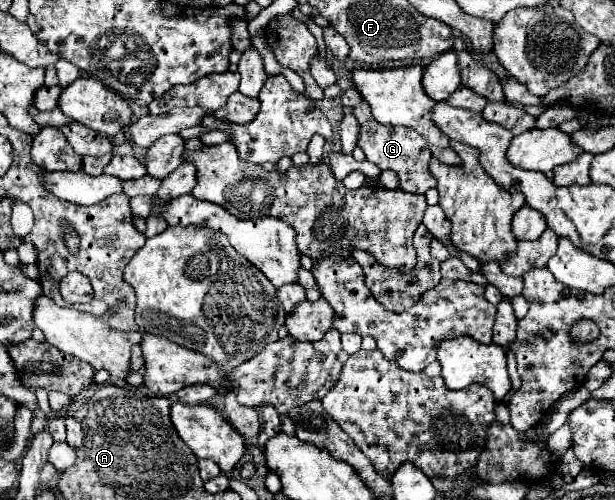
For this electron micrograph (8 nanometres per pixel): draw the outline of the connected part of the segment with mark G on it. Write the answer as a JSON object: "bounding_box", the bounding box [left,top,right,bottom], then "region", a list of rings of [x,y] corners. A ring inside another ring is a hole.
{"bounding_box":[354,102,436,194],"region":[[[360,102],[354,108],[354,116],[360,124],[360,148],[366,154],[366,160],[376,164],[380,170],[394,170],[400,178],[400,188],[414,194],[426,194],[430,188],[436,188],[436,178],[428,172],[428,162],[432,154],[428,152],[428,144],[424,144],[424,138],[418,132],[412,132],[410,128],[392,128],[378,124],[372,114],[370,106],[366,102]]]}

